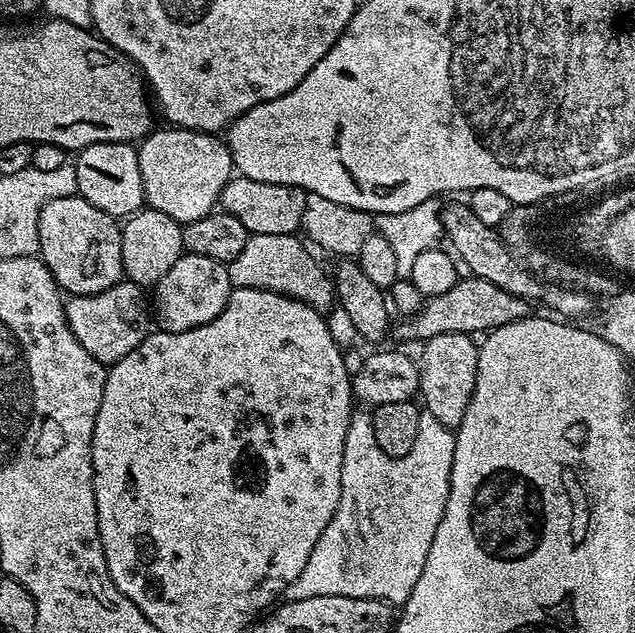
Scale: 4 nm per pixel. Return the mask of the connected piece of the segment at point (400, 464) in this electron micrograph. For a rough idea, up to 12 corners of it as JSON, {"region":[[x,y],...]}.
{"region":[[422,412],[343,439],[341,498],[285,601],[404,606],[449,498],[456,432]]}

